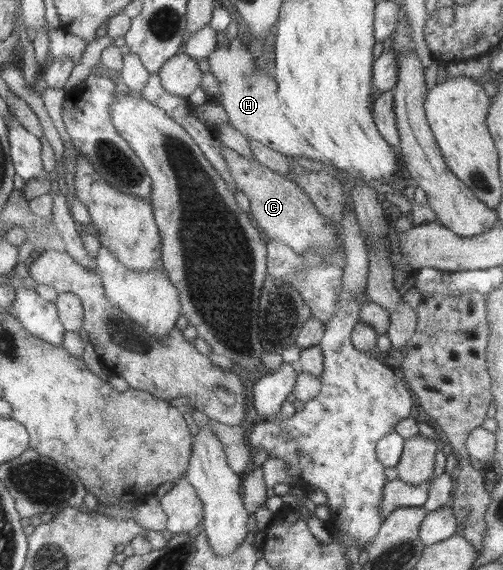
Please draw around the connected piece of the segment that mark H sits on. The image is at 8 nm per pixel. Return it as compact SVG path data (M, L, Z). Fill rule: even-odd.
M232 38L223 44L218 43L207 57L212 75L218 81L220 103L224 107L229 123L246 138L252 138L266 147L279 151L293 158L306 157L334 167L333 163L324 157L296 129L287 118L277 97L277 83L272 76L260 73L256 69L253 57L239 38Z

